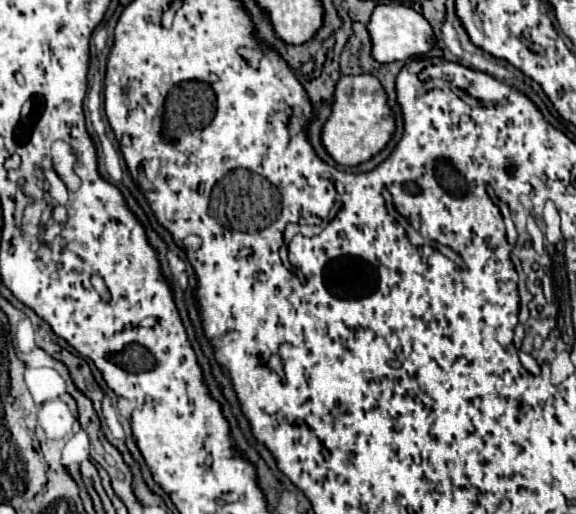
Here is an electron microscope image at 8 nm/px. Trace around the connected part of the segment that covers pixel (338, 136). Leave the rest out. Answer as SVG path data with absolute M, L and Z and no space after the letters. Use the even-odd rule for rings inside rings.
M356 75L356 77L340 77L336 87L336 99L332 107L332 117L326 121L322 129L322 143L326 151L334 157L336 163L344 167L360 165L380 153L392 133L396 131L394 111L388 103L388 93L374 75Z

